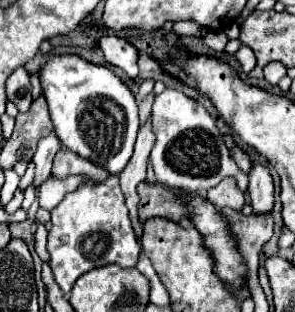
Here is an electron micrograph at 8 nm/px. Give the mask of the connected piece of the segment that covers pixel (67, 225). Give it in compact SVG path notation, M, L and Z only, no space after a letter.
M115 175L109 177L103 185L89 181L77 191L67 193L67 197L51 211L47 251L51 257L49 267L53 271L55 283L65 295L69 295L73 283L93 267L115 263L123 269L133 269L137 265L141 245L137 243L131 229L123 193L119 189L119 179Z

